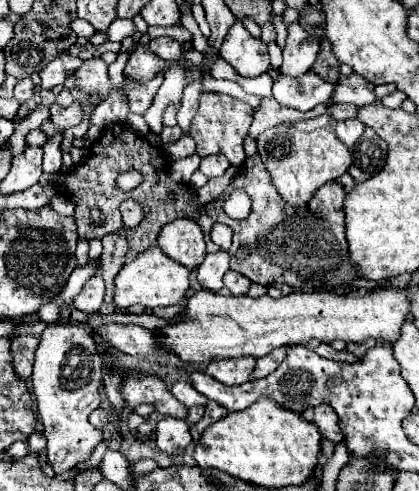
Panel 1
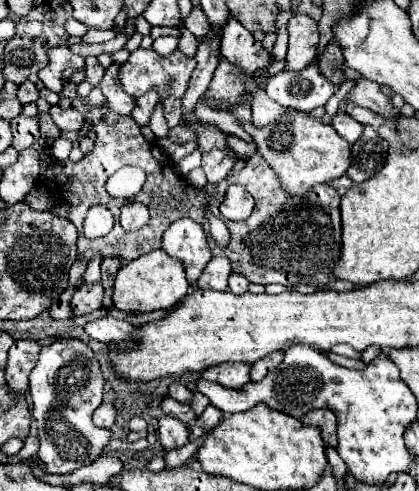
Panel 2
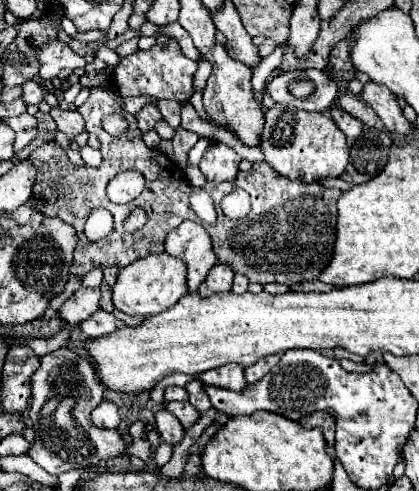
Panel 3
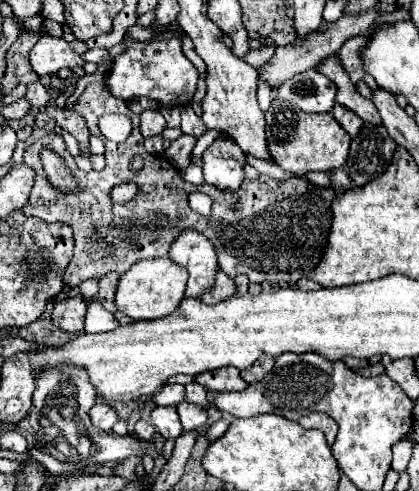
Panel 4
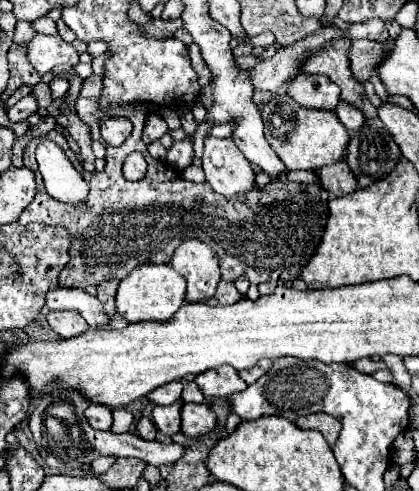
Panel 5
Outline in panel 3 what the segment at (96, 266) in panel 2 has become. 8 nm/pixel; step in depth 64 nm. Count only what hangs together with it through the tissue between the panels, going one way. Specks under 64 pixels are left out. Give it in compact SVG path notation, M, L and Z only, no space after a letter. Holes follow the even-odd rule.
M94 268L82 277L82 286L84 287L99 287L103 278L103 271L101 268Z

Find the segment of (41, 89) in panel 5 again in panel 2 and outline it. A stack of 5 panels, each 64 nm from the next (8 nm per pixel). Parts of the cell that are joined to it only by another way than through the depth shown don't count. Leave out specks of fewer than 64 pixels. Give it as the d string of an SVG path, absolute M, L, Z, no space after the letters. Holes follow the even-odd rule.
M26 80L26 82L20 86L20 90L18 90L18 100L20 100L20 102L36 102L38 98L40 98L40 92L38 92L36 84L30 82L30 80Z

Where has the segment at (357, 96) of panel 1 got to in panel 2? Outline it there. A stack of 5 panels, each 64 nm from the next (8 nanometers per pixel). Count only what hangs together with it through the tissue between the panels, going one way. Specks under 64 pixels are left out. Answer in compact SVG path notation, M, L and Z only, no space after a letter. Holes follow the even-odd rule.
M366 78L356 80L356 86L354 86L354 90L348 94L348 100L352 100L352 102L358 104L358 106L370 108L372 112L378 112L378 114L384 116L384 118L398 118L398 114L400 114L400 112L390 104L390 96L386 96L386 94L380 90L380 84L370 82L370 80L366 80Z

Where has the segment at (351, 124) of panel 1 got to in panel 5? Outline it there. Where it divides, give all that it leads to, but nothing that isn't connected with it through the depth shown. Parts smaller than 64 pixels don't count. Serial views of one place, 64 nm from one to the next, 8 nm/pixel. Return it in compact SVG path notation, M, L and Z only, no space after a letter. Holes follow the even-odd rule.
M340 102L338 108L336 108L336 114L338 114L340 122L342 122L348 130L360 128L360 126L364 124L364 120L366 120L366 118L364 118L364 112L362 112L358 106L348 104L348 102Z

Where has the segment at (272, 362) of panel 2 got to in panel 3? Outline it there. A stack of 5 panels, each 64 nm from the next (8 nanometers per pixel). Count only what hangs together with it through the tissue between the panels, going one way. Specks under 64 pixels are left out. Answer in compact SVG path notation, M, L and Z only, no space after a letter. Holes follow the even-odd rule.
M264 356L264 360L258 360L256 364L244 368L244 376L246 376L246 380L248 380L250 384L258 382L258 380L260 380L272 366L278 364L278 360L280 360L280 356Z

